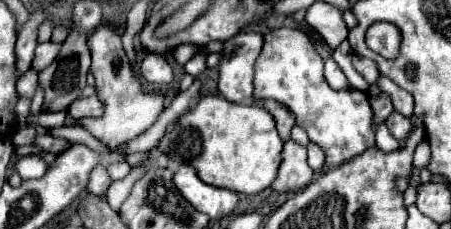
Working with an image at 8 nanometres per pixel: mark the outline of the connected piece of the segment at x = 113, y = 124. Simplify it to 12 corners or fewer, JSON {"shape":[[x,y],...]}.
{"shape":[[115,21],[87,37],[101,119],[79,119],[117,149],[147,131],[163,95],[143,93]]}

